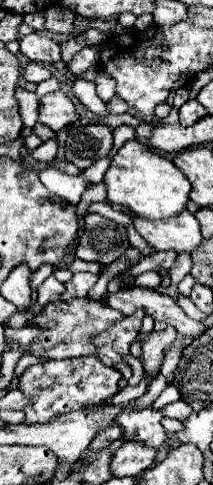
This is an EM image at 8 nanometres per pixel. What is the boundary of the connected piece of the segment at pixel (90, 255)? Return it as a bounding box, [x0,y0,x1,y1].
[76,215,128,265]

